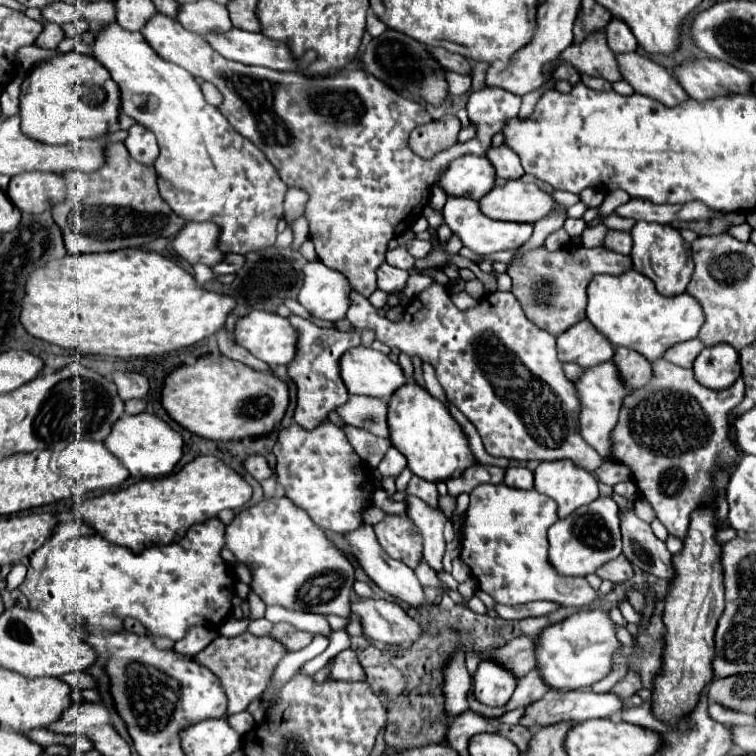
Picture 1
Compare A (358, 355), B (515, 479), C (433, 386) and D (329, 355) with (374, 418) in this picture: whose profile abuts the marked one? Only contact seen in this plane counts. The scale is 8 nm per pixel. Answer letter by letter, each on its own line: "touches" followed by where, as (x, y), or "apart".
A: touches (369, 396)
B: apart
C: apart
D: touches (342, 404)

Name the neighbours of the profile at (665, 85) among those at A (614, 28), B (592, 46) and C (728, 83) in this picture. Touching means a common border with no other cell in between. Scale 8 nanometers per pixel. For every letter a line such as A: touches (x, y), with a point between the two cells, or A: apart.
A: touches (626, 53)
B: touches (618, 67)
C: touches (680, 85)

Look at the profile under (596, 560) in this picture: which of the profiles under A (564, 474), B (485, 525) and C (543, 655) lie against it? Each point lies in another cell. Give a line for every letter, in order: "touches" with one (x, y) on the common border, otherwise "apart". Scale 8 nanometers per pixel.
A: touches (579, 507)
B: touches (551, 564)
C: apart

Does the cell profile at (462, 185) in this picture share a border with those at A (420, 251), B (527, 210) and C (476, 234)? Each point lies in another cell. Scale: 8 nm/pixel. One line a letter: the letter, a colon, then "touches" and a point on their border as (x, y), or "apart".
A: apart
B: touches (487, 192)
C: touches (463, 196)

